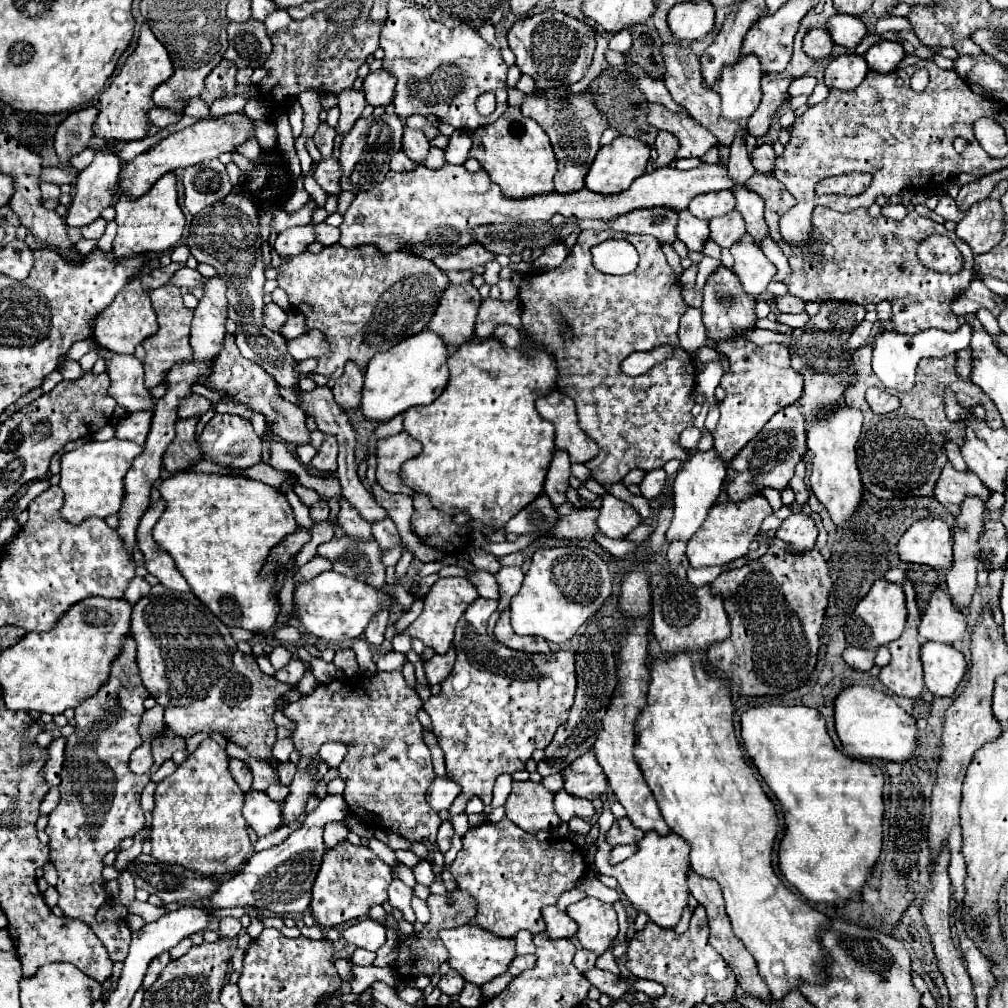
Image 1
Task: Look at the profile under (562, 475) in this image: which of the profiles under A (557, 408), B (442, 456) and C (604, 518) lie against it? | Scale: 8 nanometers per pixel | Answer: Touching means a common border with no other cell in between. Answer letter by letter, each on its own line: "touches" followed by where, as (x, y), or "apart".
A: touches (566, 453)
B: touches (547, 470)
C: apart

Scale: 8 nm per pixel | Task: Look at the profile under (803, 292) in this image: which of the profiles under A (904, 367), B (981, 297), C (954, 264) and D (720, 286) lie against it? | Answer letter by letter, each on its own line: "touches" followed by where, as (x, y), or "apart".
A: touches (926, 330)
B: touches (957, 297)
C: touches (936, 270)
D: apart

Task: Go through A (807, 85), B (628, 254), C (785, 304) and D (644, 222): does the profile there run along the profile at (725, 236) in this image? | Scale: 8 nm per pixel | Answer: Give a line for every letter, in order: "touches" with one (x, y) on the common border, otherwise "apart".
A: apart
B: apart
C: apart
D: apart

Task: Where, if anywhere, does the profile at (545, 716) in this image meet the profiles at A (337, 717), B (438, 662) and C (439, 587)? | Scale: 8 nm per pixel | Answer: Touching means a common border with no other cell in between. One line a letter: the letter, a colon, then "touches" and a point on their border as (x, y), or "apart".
A: touches (437, 831)
B: touches (453, 664)
C: touches (460, 618)

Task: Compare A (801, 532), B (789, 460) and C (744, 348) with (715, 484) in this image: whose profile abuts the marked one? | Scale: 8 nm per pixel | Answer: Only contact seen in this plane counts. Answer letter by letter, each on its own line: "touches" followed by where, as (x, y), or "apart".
A: apart
B: touches (726, 475)
C: touches (719, 457)

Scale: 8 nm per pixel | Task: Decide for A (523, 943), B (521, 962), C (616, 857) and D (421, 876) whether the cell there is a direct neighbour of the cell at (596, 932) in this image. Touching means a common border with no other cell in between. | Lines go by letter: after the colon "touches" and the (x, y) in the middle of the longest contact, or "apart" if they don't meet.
A: apart
B: apart
C: apart
D: apart

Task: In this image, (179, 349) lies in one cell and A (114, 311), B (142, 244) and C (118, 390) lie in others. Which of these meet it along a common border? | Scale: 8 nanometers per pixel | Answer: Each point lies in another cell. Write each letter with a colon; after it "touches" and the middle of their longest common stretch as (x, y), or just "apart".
A: touches (156, 315)
B: apart
C: touches (144, 377)

